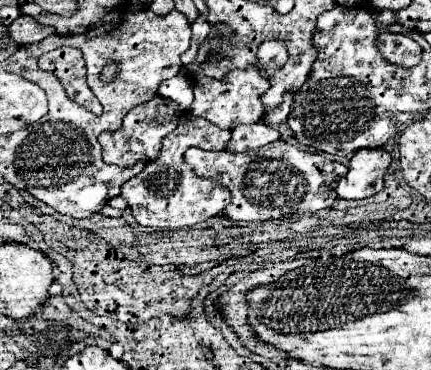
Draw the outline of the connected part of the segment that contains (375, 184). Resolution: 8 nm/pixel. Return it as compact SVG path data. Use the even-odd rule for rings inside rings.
M357 149L349 161L349 171L331 183L341 199L365 199L383 191L383 177L391 165L385 149Z

